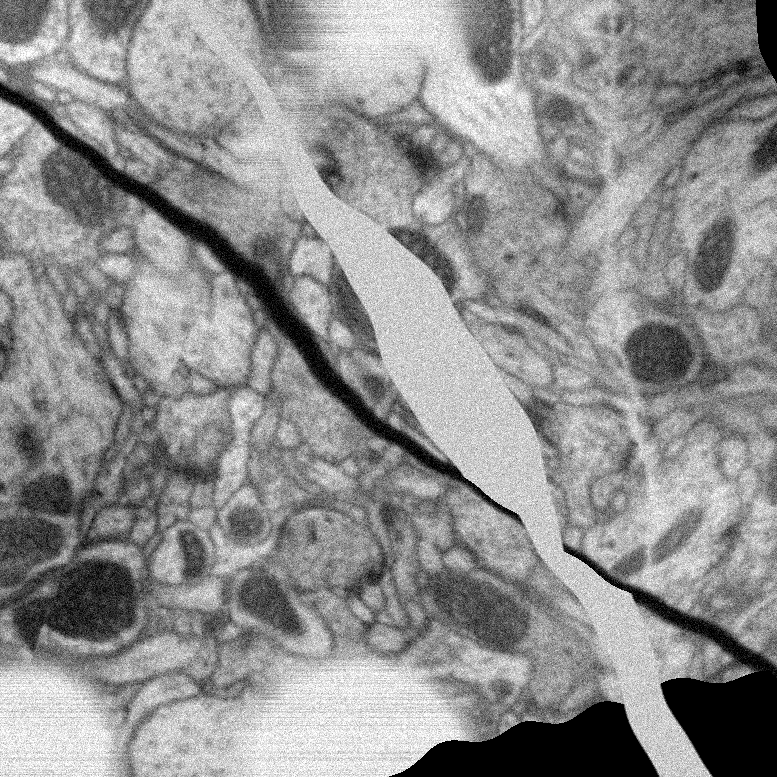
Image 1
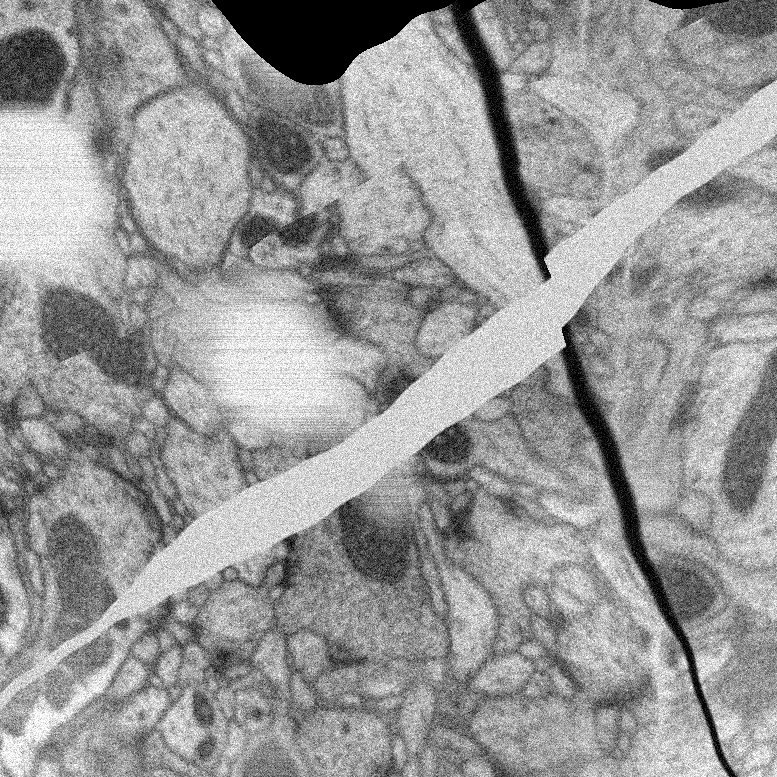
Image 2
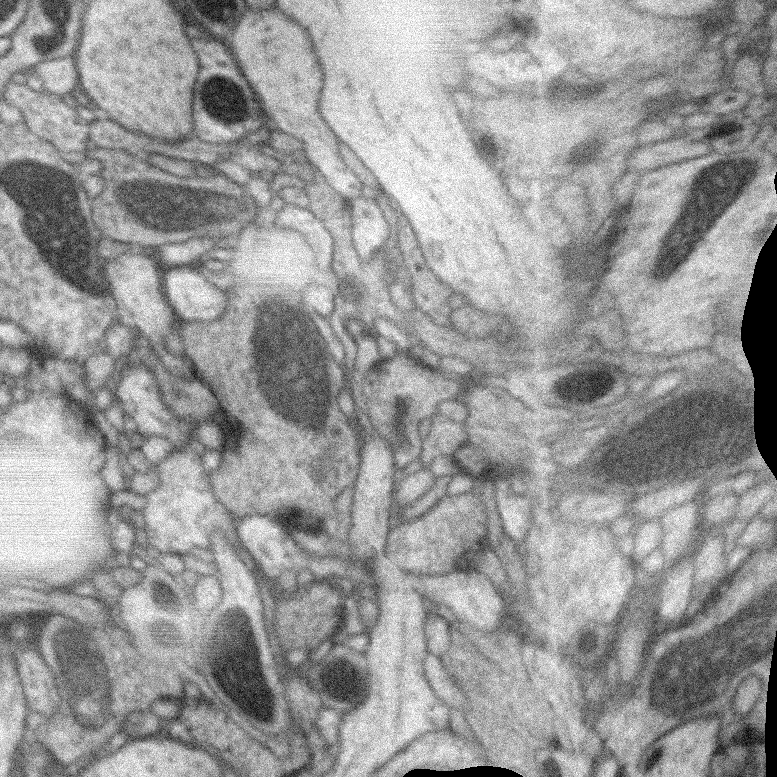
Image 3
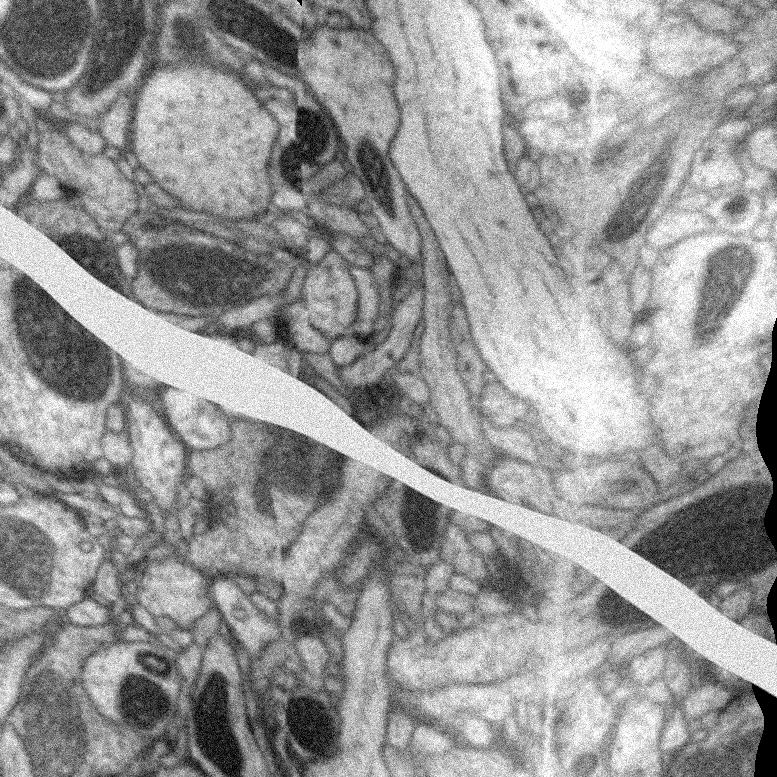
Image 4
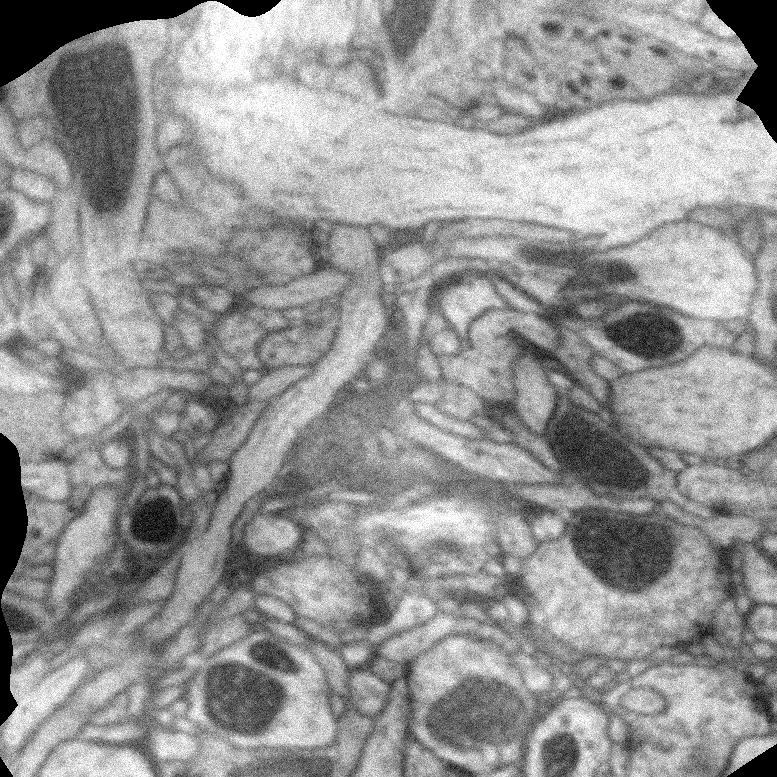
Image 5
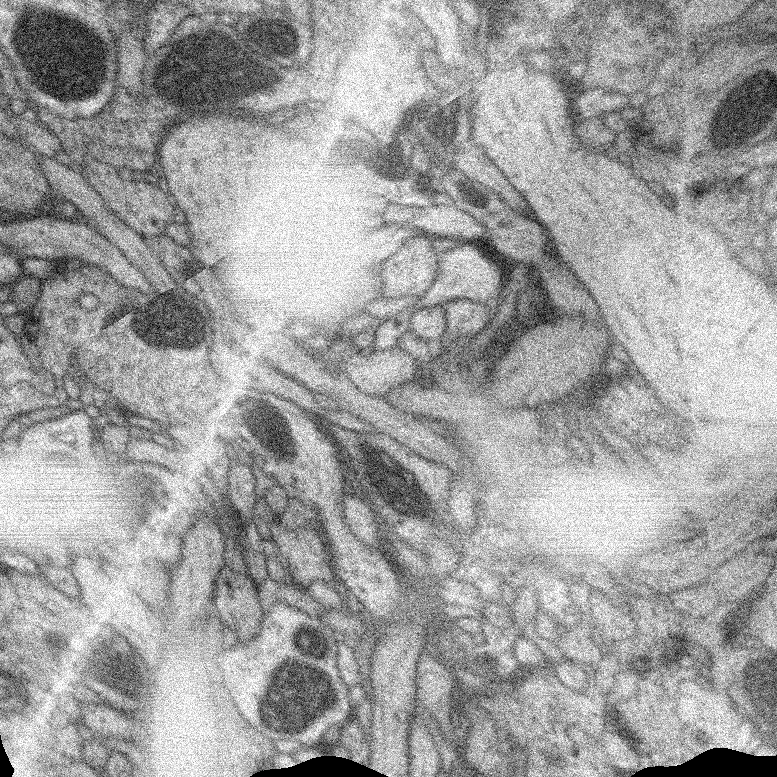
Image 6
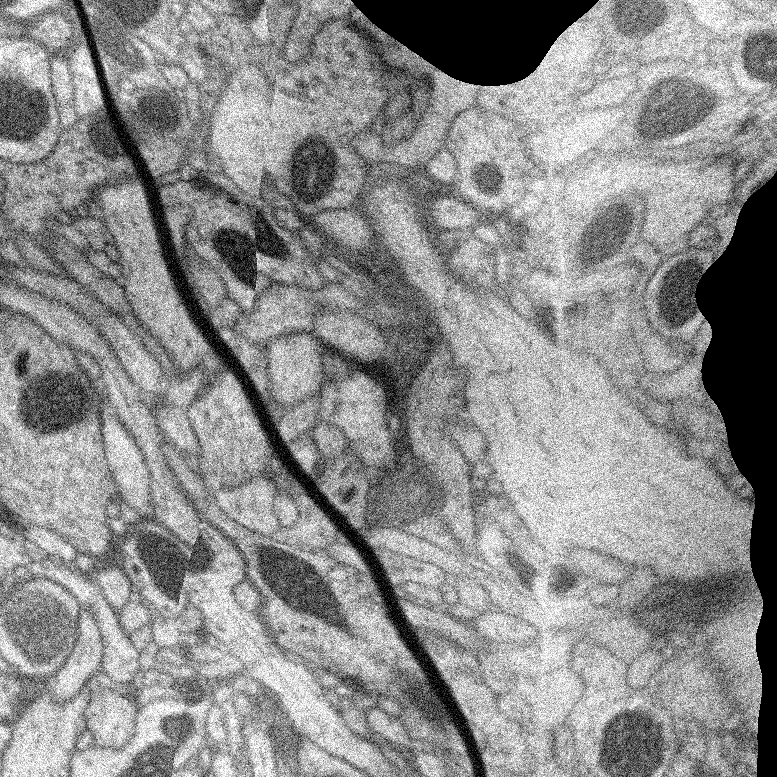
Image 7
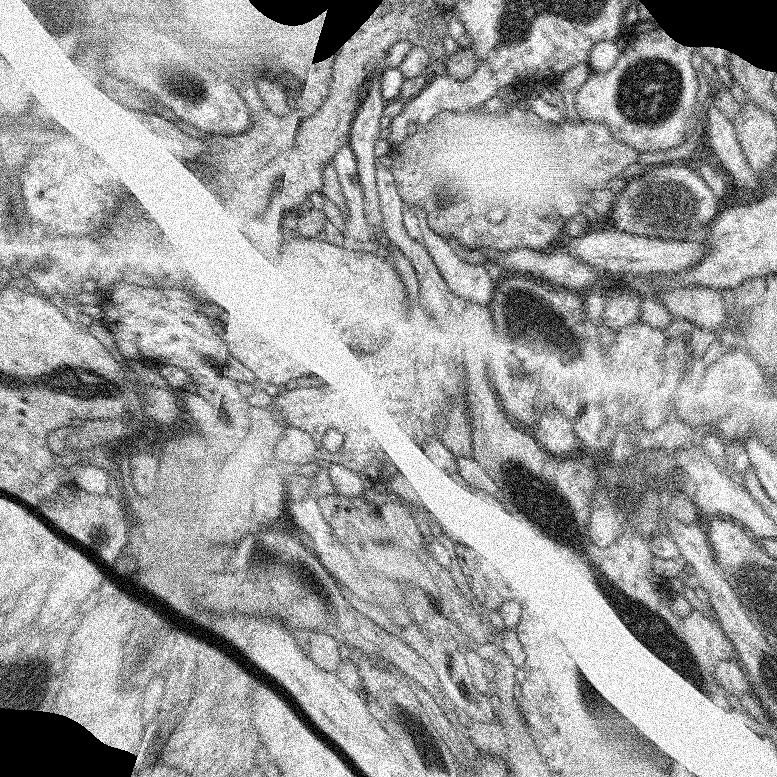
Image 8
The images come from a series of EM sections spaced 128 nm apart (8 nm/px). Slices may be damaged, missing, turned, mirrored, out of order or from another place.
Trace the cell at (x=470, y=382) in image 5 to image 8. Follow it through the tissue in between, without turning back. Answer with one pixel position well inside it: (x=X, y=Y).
(x=295, y=446)

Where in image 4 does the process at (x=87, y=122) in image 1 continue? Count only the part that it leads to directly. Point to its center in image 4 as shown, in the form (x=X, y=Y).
(x=115, y=124)

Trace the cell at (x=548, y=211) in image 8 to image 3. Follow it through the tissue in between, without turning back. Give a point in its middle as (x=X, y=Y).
(x=46, y=245)

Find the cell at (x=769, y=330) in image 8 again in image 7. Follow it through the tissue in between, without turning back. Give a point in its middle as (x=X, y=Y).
(x=112, y=719)

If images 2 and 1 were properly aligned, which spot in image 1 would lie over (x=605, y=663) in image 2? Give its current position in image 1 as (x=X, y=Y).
(x=596, y=446)

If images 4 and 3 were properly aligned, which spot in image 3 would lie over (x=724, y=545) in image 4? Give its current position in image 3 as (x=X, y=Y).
(x=703, y=446)

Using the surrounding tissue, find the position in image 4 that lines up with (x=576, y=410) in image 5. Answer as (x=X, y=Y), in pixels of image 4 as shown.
(x=253, y=268)

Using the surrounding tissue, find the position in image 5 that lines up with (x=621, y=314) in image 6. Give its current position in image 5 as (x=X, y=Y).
(x=347, y=206)

